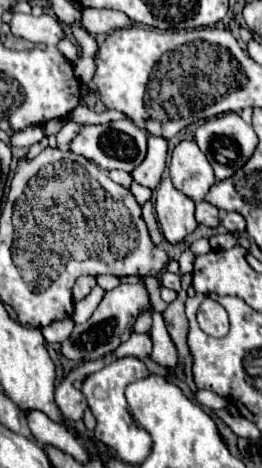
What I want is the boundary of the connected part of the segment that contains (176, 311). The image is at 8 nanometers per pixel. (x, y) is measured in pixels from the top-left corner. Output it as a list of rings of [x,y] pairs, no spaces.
[[[186,273],[181,279],[181,290],[178,297],[166,307],[166,311],[162,313],[166,329],[170,333],[172,343],[178,349],[178,357],[184,365],[184,375],[186,375],[186,383],[192,379],[192,371],[190,371],[190,363],[192,363],[192,355],[188,353],[188,345],[186,345],[186,335],[188,335],[188,321],[184,315],[184,303],[186,303],[187,289],[192,285],[192,277]]]

